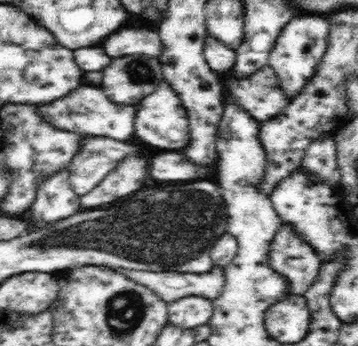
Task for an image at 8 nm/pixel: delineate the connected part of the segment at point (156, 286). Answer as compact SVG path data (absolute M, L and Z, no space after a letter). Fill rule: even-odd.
M214 266L207 274L185 272L144 272L114 270L125 274L130 280L147 286L165 302L173 302L186 296L202 296L212 301L219 298L225 286L224 268Z

